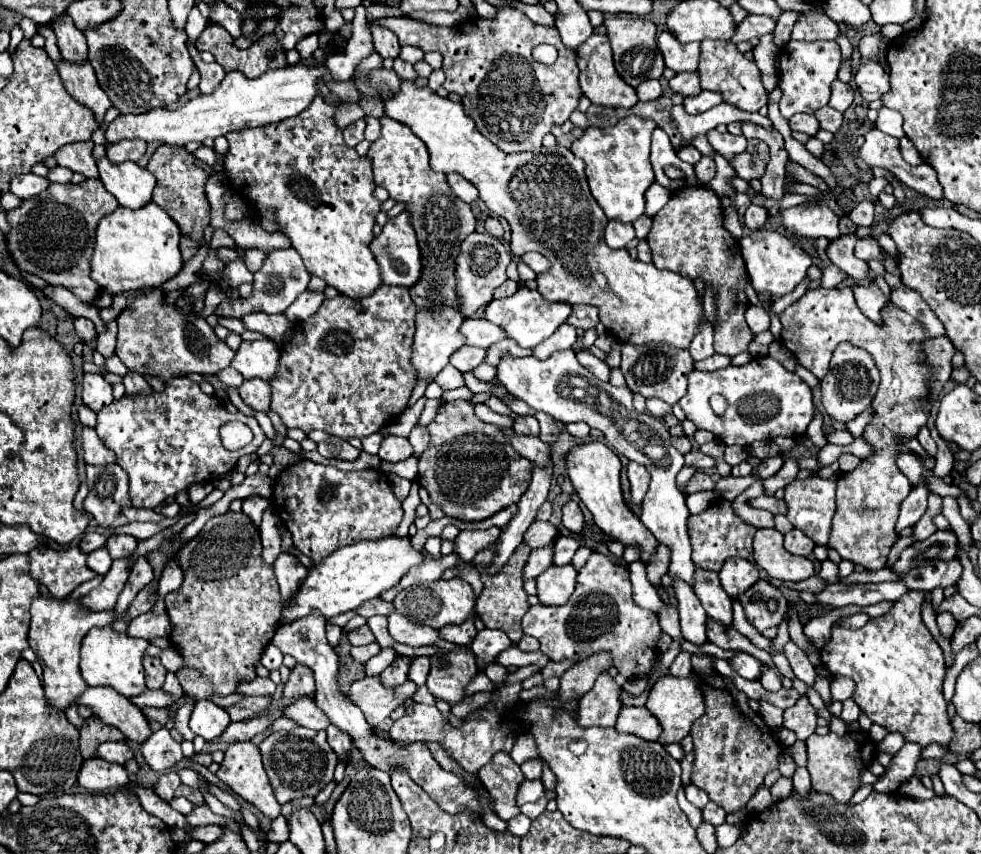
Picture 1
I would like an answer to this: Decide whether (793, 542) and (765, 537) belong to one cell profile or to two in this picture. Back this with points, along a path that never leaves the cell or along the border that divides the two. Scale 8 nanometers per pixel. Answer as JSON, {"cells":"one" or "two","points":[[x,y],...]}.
{"cells":"two","points":[[784,535],[784,548],[786,548],[786,550],[788,550],[790,554],[800,555],[803,557],[812,557]]}

